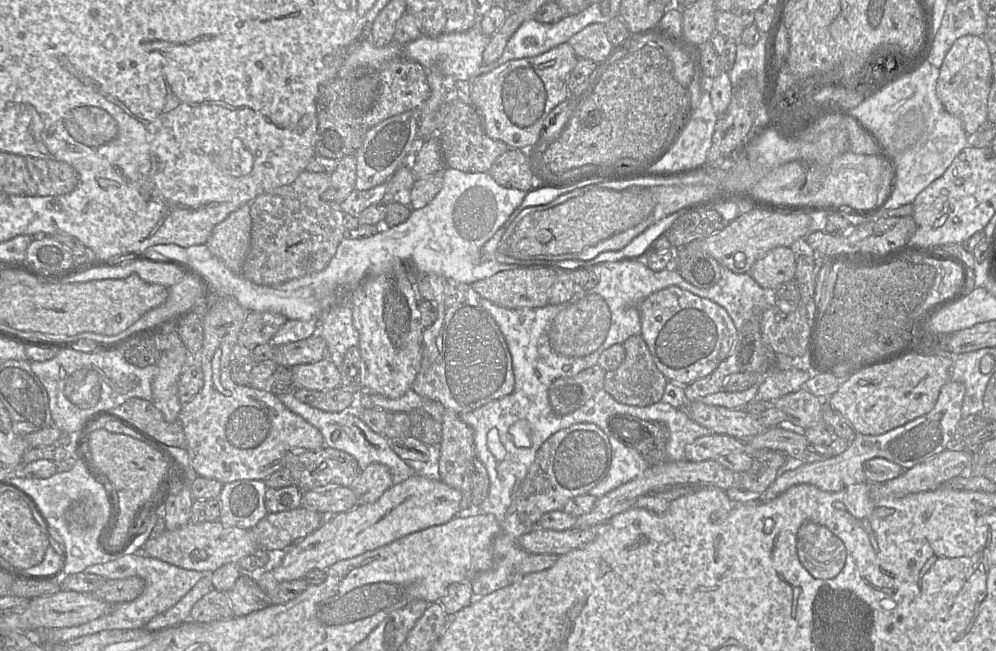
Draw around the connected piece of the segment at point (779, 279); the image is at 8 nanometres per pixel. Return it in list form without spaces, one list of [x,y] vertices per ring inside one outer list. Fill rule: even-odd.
[[[786,246],[773,248],[758,259],[748,273],[761,287],[774,292],[783,283],[795,279],[794,252]]]

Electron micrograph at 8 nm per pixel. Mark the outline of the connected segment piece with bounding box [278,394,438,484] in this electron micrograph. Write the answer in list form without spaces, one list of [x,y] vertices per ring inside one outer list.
[[[294,394],[278,395],[278,398],[289,410],[319,429],[326,447],[350,454],[356,459],[361,470],[371,463],[384,464],[390,470],[393,484],[405,481],[416,474],[432,475],[438,478],[437,448],[434,451],[433,466],[420,461],[404,461],[392,449],[390,440],[383,434],[378,434],[370,429],[358,417],[352,407],[341,412],[325,412],[299,401]]]

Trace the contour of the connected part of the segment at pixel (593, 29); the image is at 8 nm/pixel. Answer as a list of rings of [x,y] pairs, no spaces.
[[[592,23],[574,34],[568,40],[578,58],[592,60],[595,63],[606,61],[617,47],[608,39],[605,24]]]

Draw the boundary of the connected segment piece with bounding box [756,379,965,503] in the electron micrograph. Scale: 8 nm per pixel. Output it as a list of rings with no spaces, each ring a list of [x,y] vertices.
[[[950,379],[941,388],[933,409],[923,416],[880,435],[857,434],[843,453],[825,461],[803,464],[796,469],[789,469],[789,461],[786,460],[783,471],[756,502],[769,502],[788,488],[799,484],[811,484],[823,491],[839,492],[850,485],[866,483],[867,479],[863,471],[863,465],[866,461],[873,458],[887,459],[900,465],[904,470],[925,462],[951,448],[953,440],[955,442],[956,429],[963,418],[962,404],[964,396],[964,384]]]

